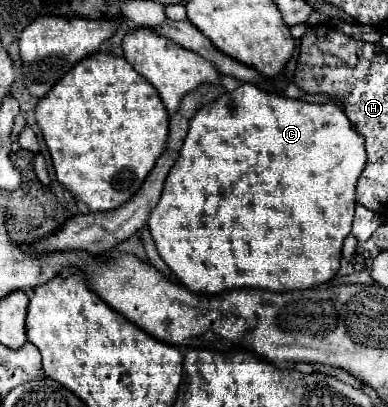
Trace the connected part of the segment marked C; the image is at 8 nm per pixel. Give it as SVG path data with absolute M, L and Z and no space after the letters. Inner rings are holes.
M241 84L233 92L227 92L215 102L199 108L191 118L189 134L181 146L179 158L175 160L173 168L167 174L161 200L149 214L147 226L149 226L151 238L157 246L159 256L177 276L178 281L197 294L221 294L225 290L235 290L235 288L285 292L285 290L311 288L311 286L323 284L331 280L339 268L343 240L351 232L351 220L355 210L355 184L365 168L365 158L367 154L365 154L363 138L351 128L349 118L335 104L331 102L311 104L311 102L265 92L255 84Z

